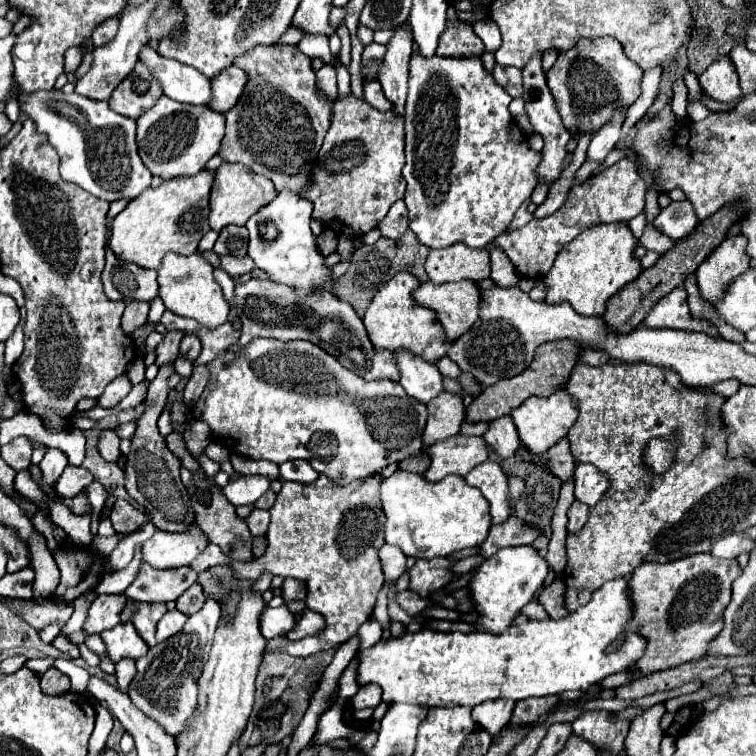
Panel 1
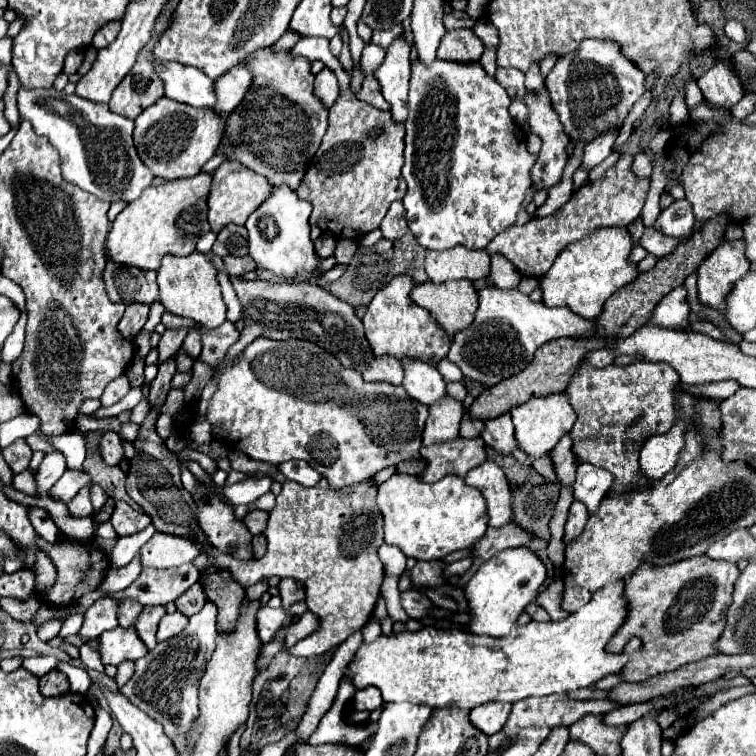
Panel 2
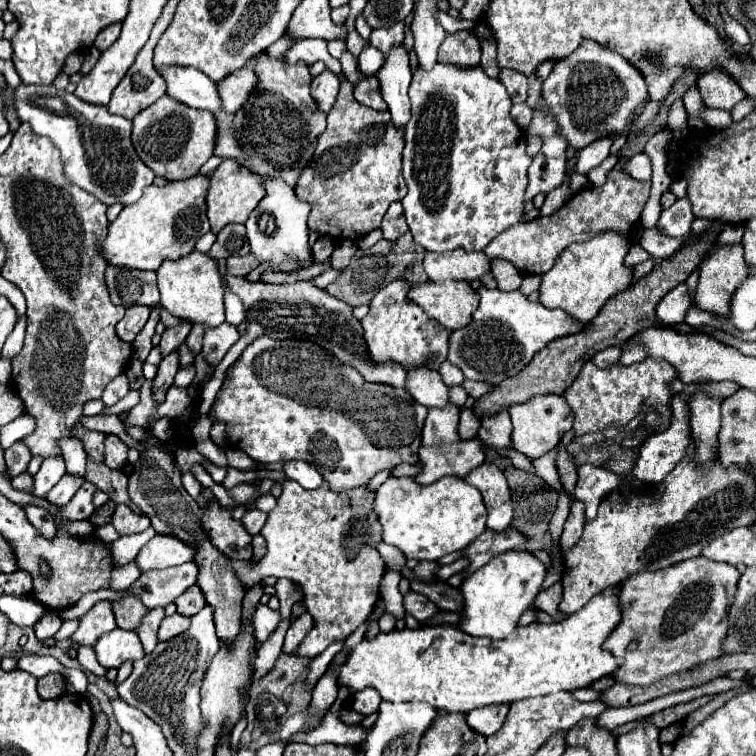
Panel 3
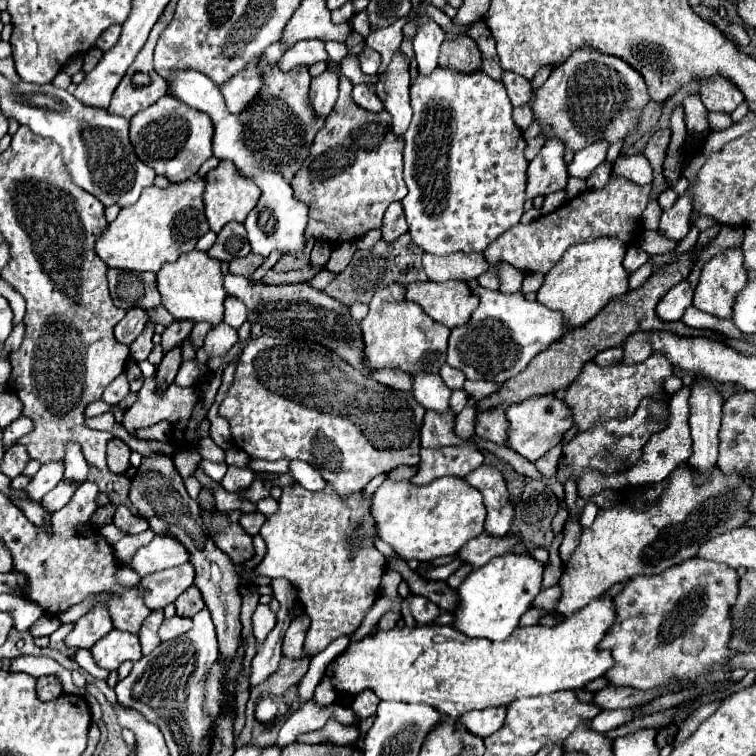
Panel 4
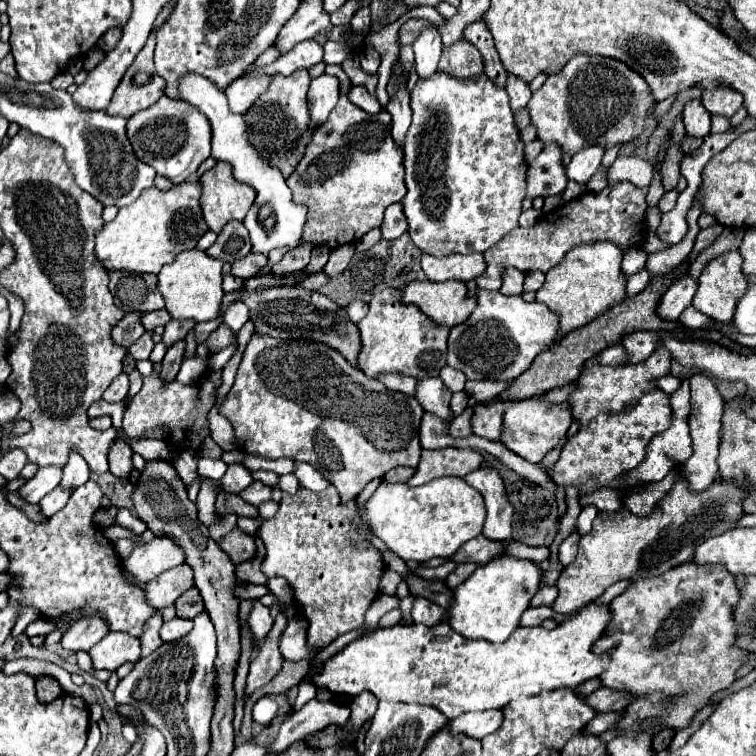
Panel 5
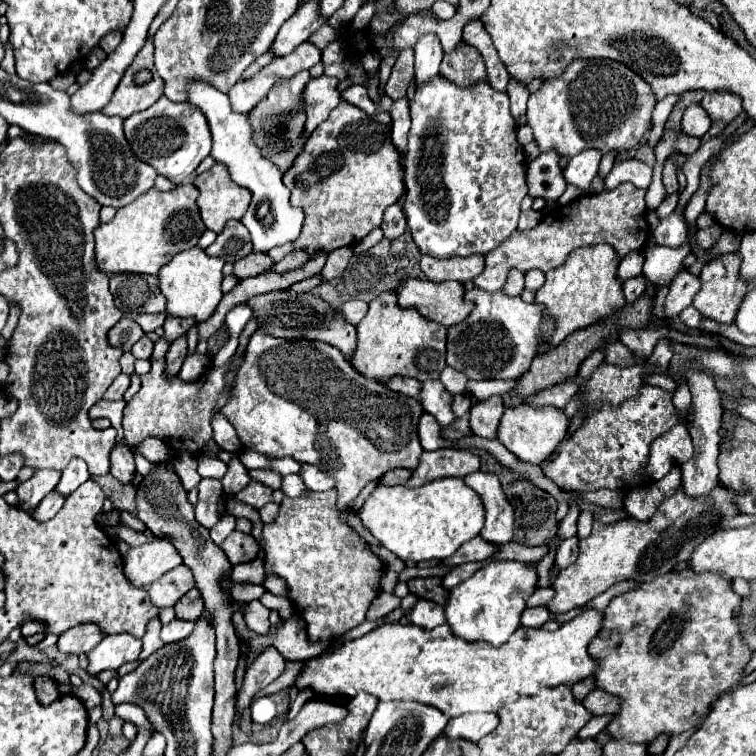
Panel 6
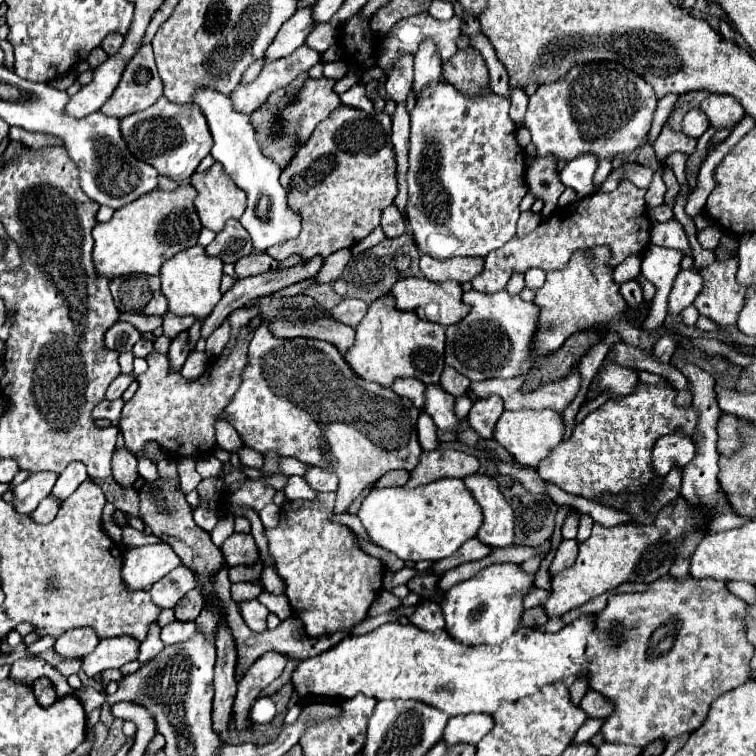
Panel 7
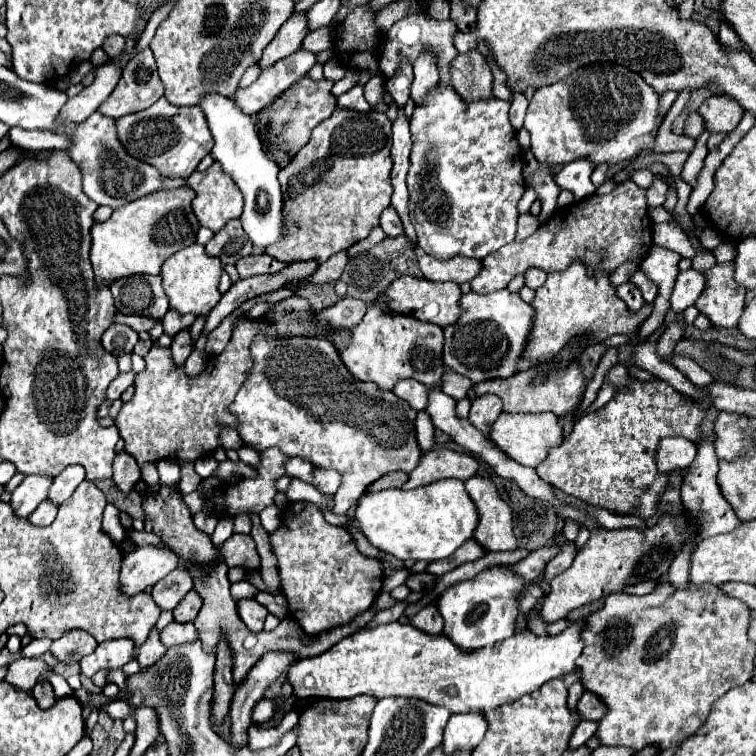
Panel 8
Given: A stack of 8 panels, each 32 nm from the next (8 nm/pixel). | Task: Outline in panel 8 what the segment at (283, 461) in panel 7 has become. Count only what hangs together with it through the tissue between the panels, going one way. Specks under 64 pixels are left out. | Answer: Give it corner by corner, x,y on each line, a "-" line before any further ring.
290,458
290,460
286,460
284,464
286,464
284,470
286,470
288,476
296,476
296,478
300,478
300,480
304,480
304,482
310,482
308,474
310,474
310,470
314,470
314,466
312,466
310,462
304,462
304,460
300,460
300,458

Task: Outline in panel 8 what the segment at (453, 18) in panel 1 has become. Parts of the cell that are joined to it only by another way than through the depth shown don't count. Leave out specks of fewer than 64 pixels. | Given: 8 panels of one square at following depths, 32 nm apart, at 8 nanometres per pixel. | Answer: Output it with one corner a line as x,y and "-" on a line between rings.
478,50
458,54
450,64
450,86
464,100
482,100
492,96
492,74

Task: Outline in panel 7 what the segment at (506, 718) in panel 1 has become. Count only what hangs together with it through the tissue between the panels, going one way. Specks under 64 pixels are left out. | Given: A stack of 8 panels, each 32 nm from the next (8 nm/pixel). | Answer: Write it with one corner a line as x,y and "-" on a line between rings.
464,714
454,716
448,720
444,730
444,740
448,746
466,742
466,744
478,744
482,736
486,736
494,728
496,720
492,714

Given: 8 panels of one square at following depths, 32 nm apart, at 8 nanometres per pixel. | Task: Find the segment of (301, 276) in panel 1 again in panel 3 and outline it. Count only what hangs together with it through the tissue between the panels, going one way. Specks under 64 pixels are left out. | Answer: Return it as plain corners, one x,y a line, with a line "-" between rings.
264,178
266,184
266,196
264,200
252,210
250,218
246,220
246,230
248,230
248,242
250,242
250,254
258,258
260,264
268,264
274,272
296,272
302,268
310,268
314,264
312,248
308,242
308,214
310,214
310,204
300,202
288,184
282,180
272,180

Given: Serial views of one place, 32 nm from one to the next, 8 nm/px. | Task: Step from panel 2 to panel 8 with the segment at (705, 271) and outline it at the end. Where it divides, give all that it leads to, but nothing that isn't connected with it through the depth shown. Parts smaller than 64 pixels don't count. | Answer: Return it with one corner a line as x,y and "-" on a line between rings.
734,262
714,264
712,268
708,268
704,272
704,278
706,278
706,288
694,306
700,310
700,314
708,316
716,328
734,328
738,324
738,318
742,316
742,308
746,304
744,302
746,288
736,284
736,280
734,280

